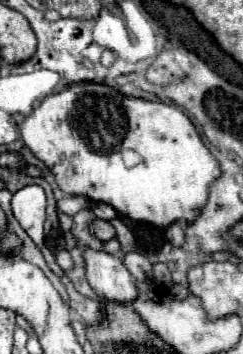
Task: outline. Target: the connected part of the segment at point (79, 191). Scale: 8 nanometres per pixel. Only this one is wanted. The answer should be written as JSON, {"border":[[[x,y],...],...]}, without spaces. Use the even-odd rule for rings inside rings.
{"border":[[[71,84],[63,92],[43,98],[33,114],[19,120],[19,132],[25,146],[55,174],[55,180],[65,194],[105,202],[131,220],[143,220],[159,228],[165,228],[177,220],[181,224],[195,220],[197,210],[205,206],[209,184],[221,174],[217,160],[201,142],[201,136],[191,120],[179,108],[141,98],[127,98],[103,84]],[[127,150],[141,154],[143,162],[137,166],[127,166]]]}

